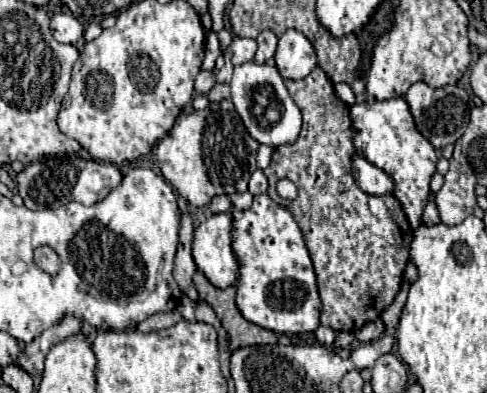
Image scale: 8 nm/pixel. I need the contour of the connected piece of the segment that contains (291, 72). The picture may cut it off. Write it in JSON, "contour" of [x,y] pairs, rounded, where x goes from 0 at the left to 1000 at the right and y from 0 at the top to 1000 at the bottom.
{"contour":[[[589,74],[573,94],[565,170],[581,201],[626,201],[651,170],[651,140],[634,99],[606,74]]]}

